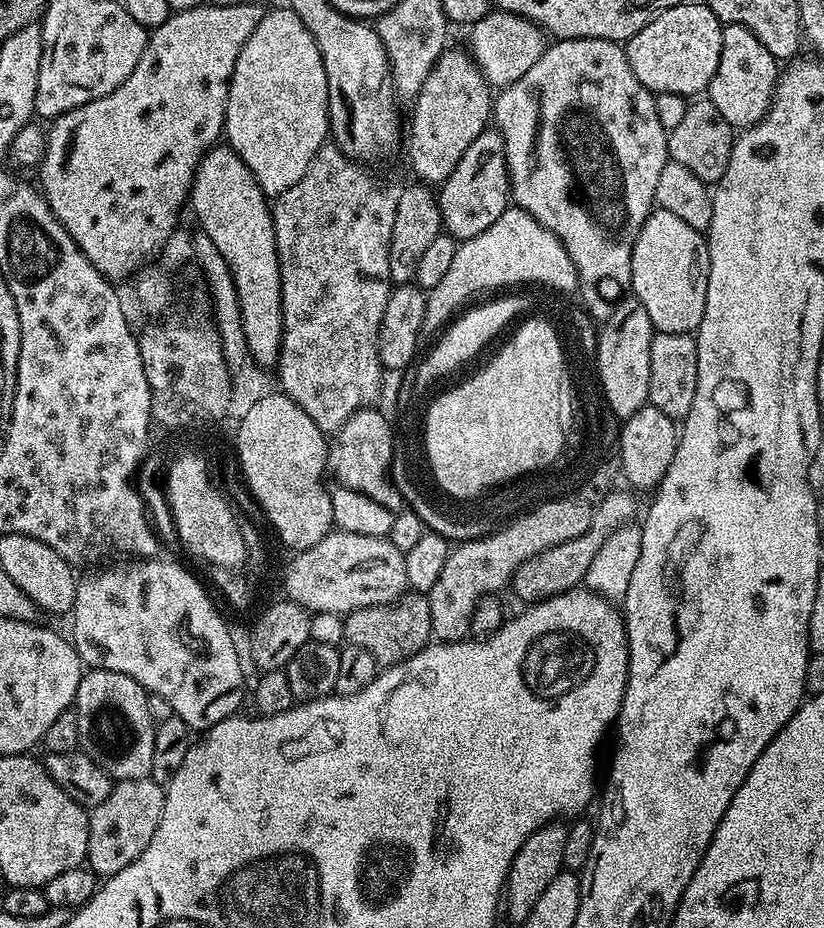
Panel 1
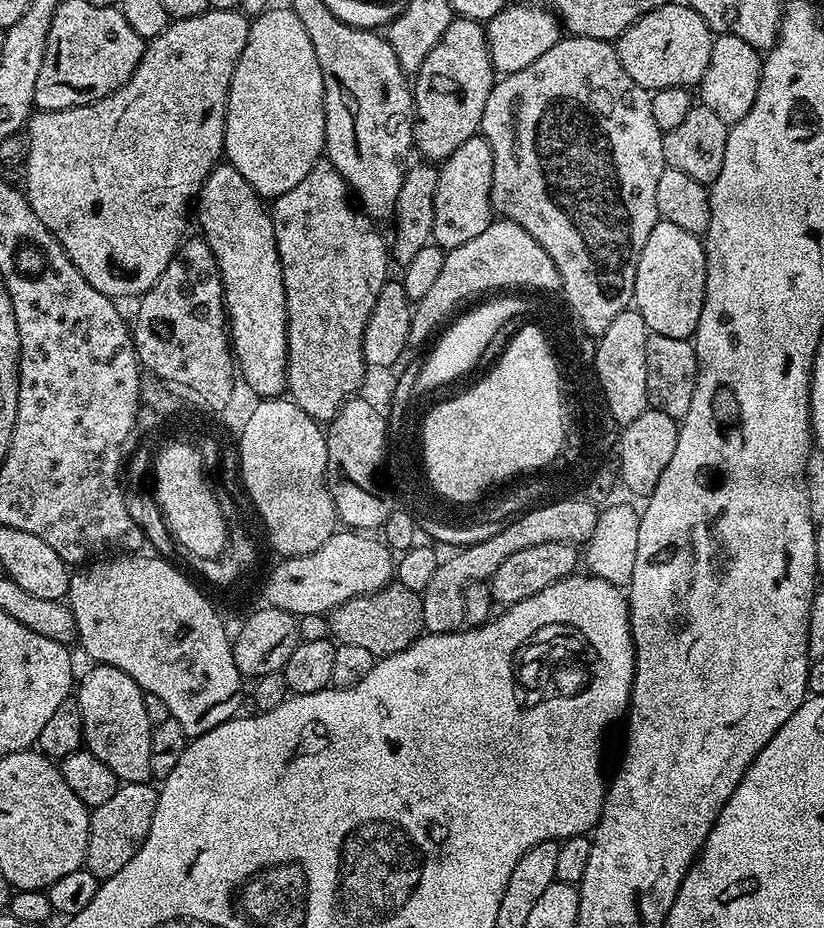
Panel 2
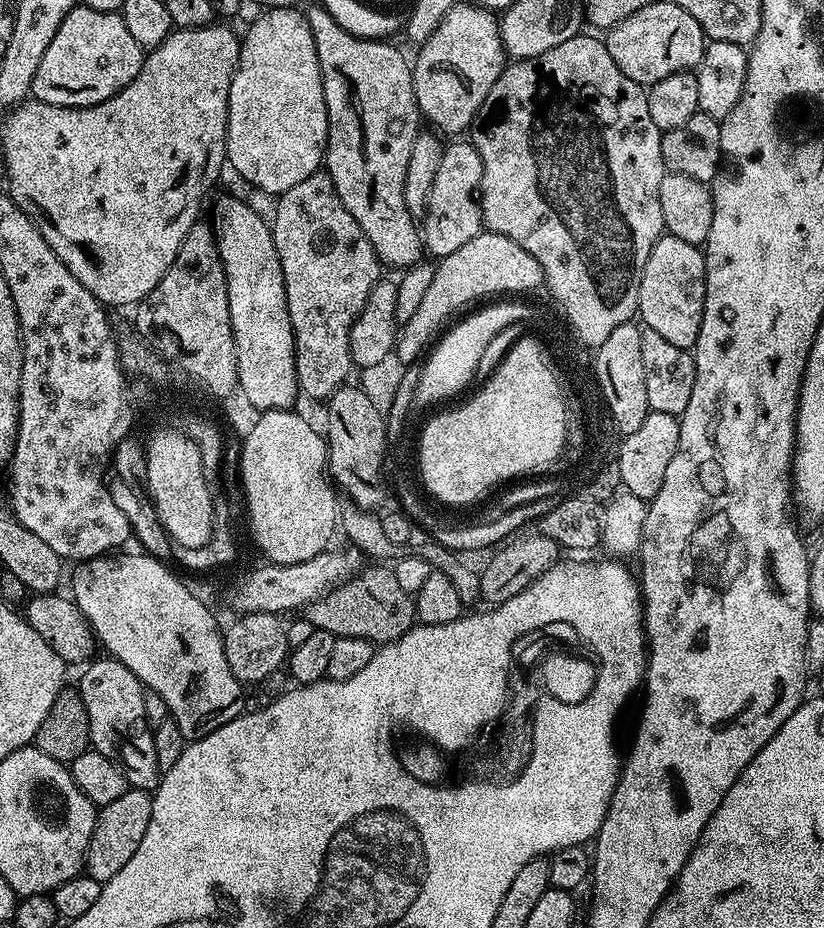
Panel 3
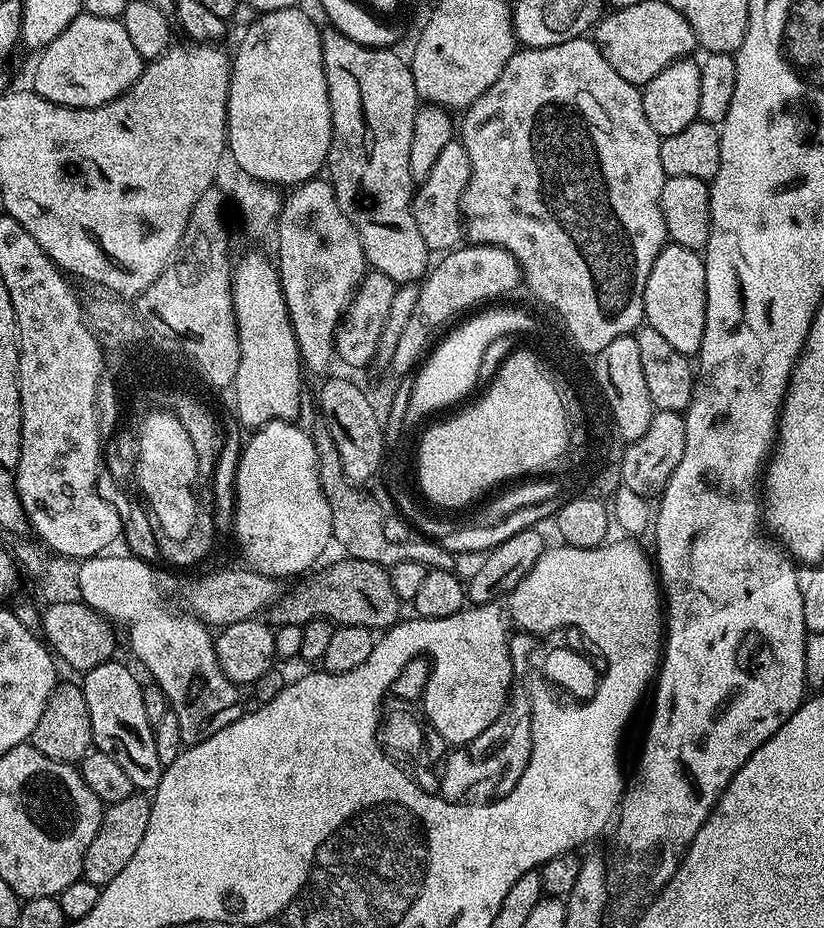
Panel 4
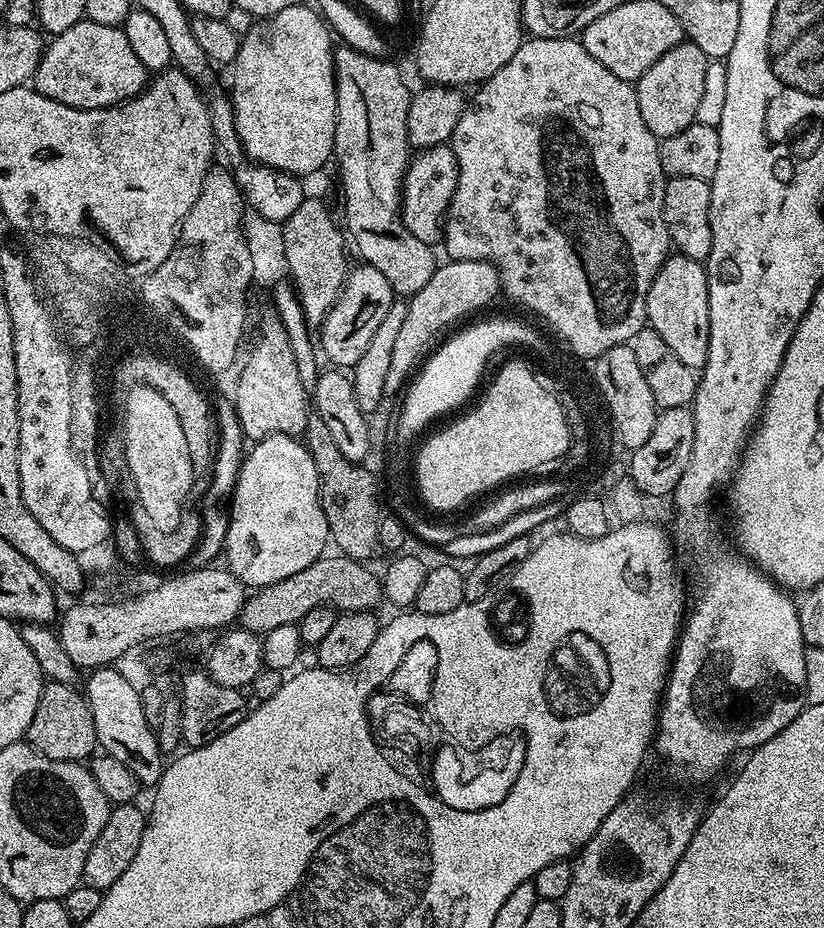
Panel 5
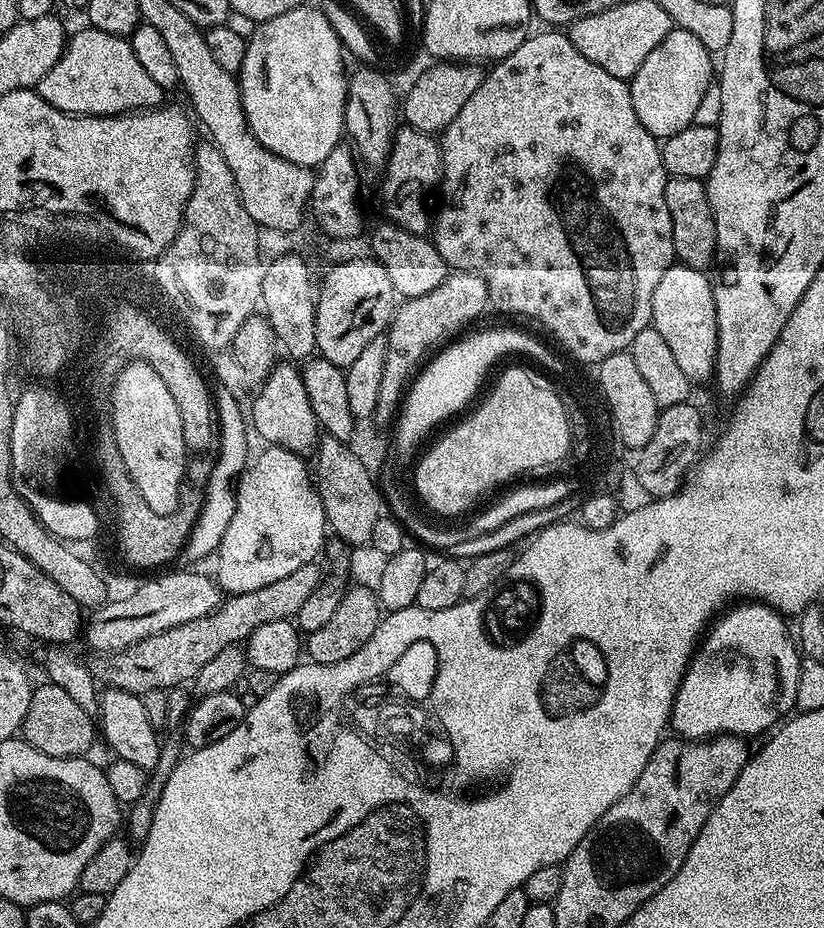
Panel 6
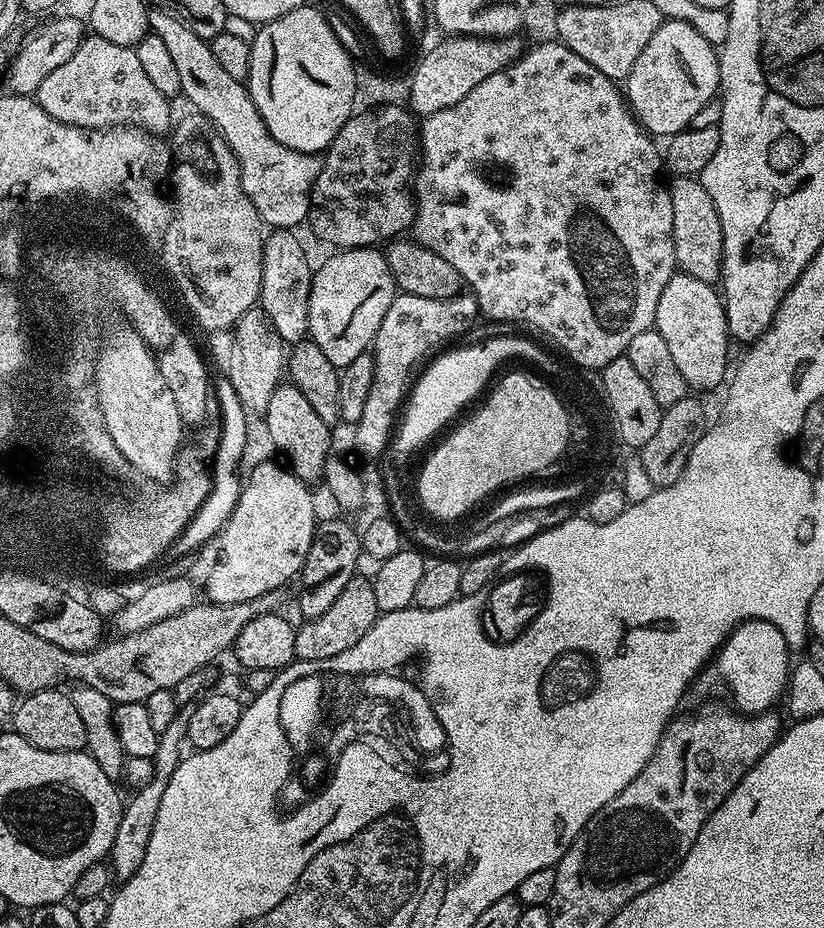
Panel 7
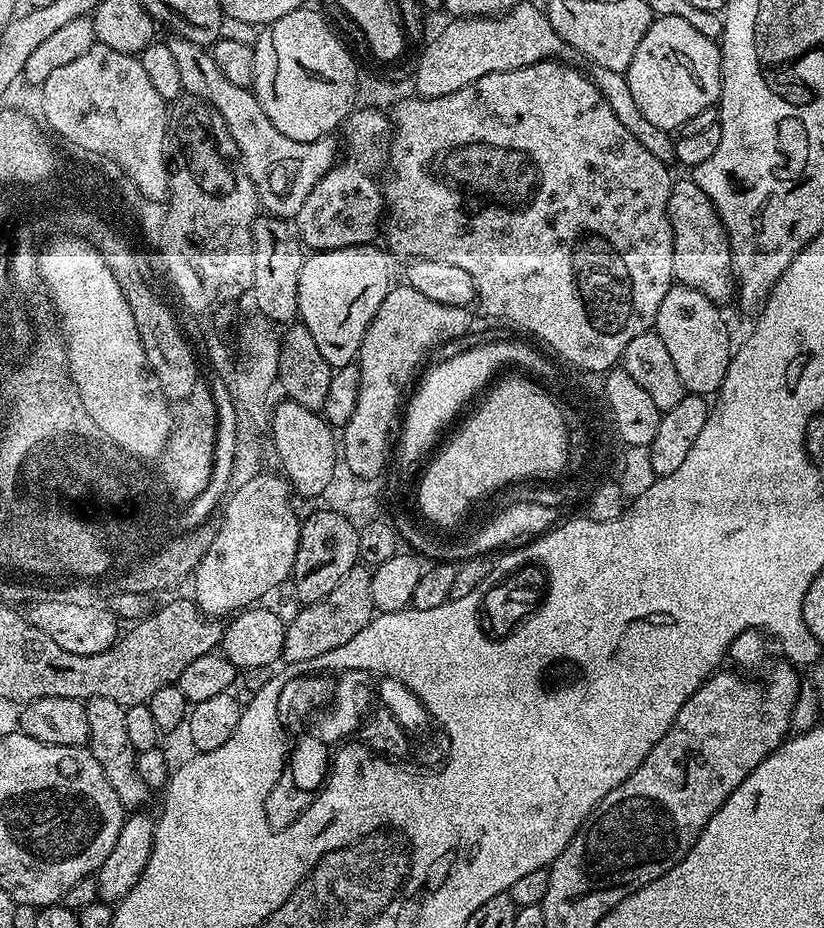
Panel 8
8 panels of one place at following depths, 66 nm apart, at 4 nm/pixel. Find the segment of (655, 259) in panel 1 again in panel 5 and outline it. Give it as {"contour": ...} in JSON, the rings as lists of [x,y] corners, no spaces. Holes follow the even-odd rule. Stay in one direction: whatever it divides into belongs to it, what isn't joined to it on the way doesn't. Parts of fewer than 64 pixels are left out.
{"contour":[[[679,254],[669,255],[658,270],[646,298],[647,327],[658,330],[660,337],[674,350],[682,363],[694,370],[703,369],[706,350],[710,350],[710,298],[705,265]]]}

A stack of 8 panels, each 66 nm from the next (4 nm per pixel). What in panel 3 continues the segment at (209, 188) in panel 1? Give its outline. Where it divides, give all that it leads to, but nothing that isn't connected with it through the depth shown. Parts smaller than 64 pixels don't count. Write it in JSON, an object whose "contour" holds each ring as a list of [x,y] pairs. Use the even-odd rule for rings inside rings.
{"contour":[[[220,196],[212,208],[210,227],[216,236],[218,254],[222,258],[224,277],[228,283],[238,390],[246,394],[260,412],[291,409],[298,395],[296,347],[282,266],[269,221],[265,217],[263,220],[246,201],[236,196]]]}

